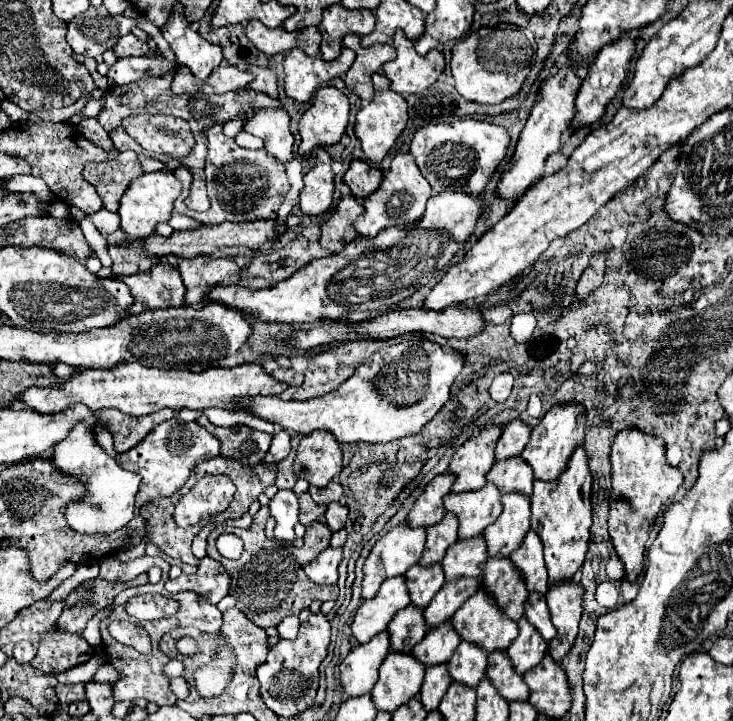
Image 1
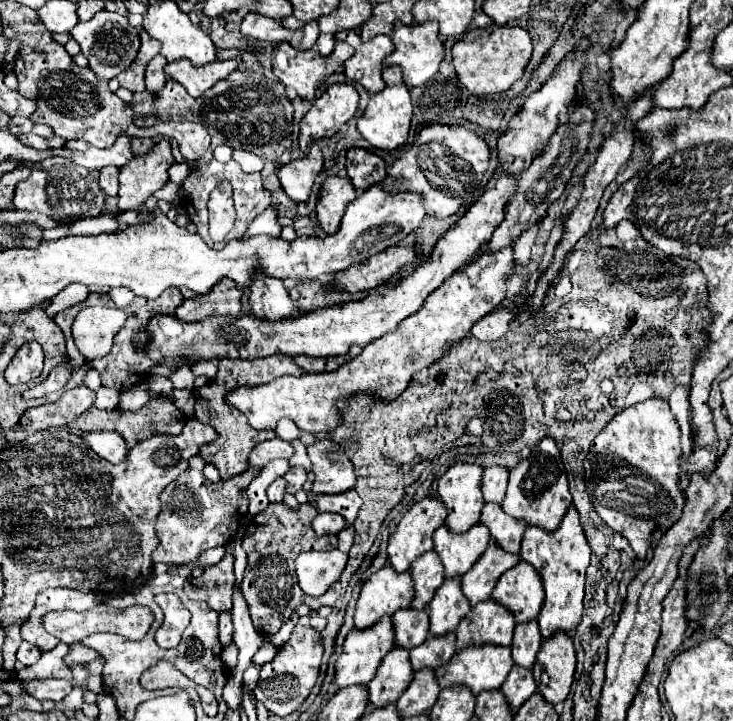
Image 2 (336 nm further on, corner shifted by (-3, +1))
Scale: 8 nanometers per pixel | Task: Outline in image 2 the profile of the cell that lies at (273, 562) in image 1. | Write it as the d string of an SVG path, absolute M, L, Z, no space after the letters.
M284 503L268 505L260 513L260 517L254 519L254 523L248 525L246 535L242 539L242 549L248 555L248 567L244 571L244 581L240 585L248 607L250 607L250 617L254 627L264 633L272 635L280 629L280 625L288 619L288 615L296 609L296 605L304 603L306 595L300 587L294 587L294 559L302 551L324 551L324 549L334 549L332 539L318 537L314 535L312 529L312 519L318 515L316 507L312 503L304 503L298 507L298 511L292 511Z

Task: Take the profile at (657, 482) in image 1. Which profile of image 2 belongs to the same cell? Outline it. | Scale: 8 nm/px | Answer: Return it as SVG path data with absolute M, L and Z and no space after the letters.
M652 397L648 401L626 407L618 413L592 441L590 455L584 459L584 483L594 505L594 511L602 517L602 521L622 537L630 541L630 547L638 555L638 559L646 559L646 553L660 537L670 529L674 521L680 519L684 509L684 495L678 487L678 459L682 455L680 447L680 427L676 417L670 411L668 401Z

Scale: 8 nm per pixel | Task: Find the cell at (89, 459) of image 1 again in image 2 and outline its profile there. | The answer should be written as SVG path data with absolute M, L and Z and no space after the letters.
M114 431L86 433L84 439L92 451L96 451L102 459L106 459L110 463L122 463L126 459L126 453L128 453L126 441Z

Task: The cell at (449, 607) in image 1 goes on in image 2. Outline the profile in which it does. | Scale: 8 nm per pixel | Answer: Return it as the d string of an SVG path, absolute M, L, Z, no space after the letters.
M454 633L444 635L444 637L430 637L422 647L414 647L410 651L410 663L412 671L420 669L438 669L450 661L454 655Z

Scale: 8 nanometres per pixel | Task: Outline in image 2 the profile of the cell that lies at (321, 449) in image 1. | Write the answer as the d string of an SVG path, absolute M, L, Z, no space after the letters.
M316 439L312 445L308 445L308 457L316 475L314 495L338 495L354 487L354 467L342 445L328 439Z

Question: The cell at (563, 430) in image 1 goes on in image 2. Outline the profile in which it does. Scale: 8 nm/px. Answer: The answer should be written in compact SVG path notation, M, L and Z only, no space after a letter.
M546 437L530 453L528 459L524 459L510 471L508 493L502 503L502 509L510 517L524 521L528 527L542 527L544 531L552 533L560 527L560 521L568 513L570 505L572 505L572 495L568 491L568 479L560 459L560 451L556 449L556 441L552 437Z

